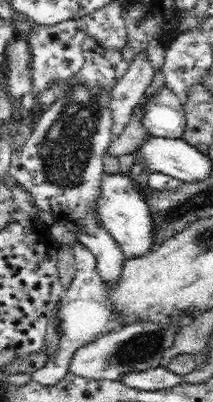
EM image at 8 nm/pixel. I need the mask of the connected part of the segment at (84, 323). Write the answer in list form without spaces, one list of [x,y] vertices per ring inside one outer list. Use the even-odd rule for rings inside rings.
[[[79,242],[72,246],[72,254],[76,260],[76,277],[65,290],[58,305],[56,325],[59,329],[59,349],[50,358],[50,361],[46,361],[44,367],[34,370],[34,373],[31,374],[32,380],[44,386],[56,385],[66,377],[69,373],[70,360],[76,350],[123,326],[123,319],[119,319],[119,313],[114,309],[107,287],[98,272],[94,255]]]

